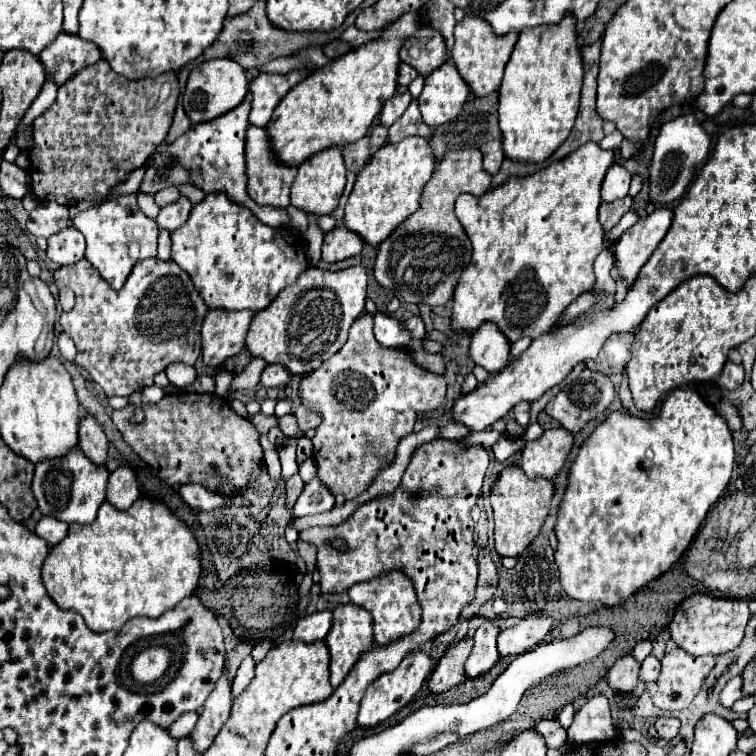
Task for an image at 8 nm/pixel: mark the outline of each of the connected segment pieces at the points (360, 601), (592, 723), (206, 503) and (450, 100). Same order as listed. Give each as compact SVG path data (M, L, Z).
M402 570L394 572L384 572L382 576L368 580L368 582L358 582L350 590L350 600L362 608L366 608L372 618L374 618L374 640L378 644L390 644L392 640L416 630L420 622L420 604L416 602L416 594L412 588L410 578Z
M604 694L592 696L574 716L568 728L568 740L574 744L600 742L616 736L616 728L610 714L610 702Z
M184 484L184 486L180 486L178 492L188 506L198 508L198 510L214 510L228 502L226 498L206 490L202 484Z
M452 62L442 64L434 72L430 72L418 98L422 118L428 126L452 122L460 114L468 94L470 86L464 82L456 66Z

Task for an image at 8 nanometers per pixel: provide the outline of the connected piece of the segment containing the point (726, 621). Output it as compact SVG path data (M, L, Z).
M692 594L686 600L682 600L682 604L678 604L670 624L666 626L670 640L694 654L694 656L702 656L702 654L724 654L730 652L732 648L736 648L744 636L744 626L750 620L750 610L748 610L748 602L746 600L736 600L736 598L714 598L708 594Z

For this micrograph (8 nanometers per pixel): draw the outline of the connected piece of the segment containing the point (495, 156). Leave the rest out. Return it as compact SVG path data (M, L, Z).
M490 140L486 144L480 146L482 154L484 154L484 166L490 174L496 174L500 170L500 164L504 160L504 152L502 152L502 142L500 140Z

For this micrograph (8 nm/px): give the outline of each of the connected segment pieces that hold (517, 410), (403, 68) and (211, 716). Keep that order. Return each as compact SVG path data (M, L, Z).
M520 402L520 404L516 404L512 410L514 410L514 418L516 418L516 422L518 422L520 426L526 426L528 420L530 420L530 414L528 414L530 404L528 404L528 402Z
M402 62L398 66L398 84L400 86L408 86L416 76L418 76L418 72L414 72L414 68L410 68L410 64Z
M224 664L222 676L214 686L212 696L206 700L196 728L190 732L190 738L198 752L206 752L210 748L212 740L226 724L230 708L232 708L232 682L228 680L228 666Z

